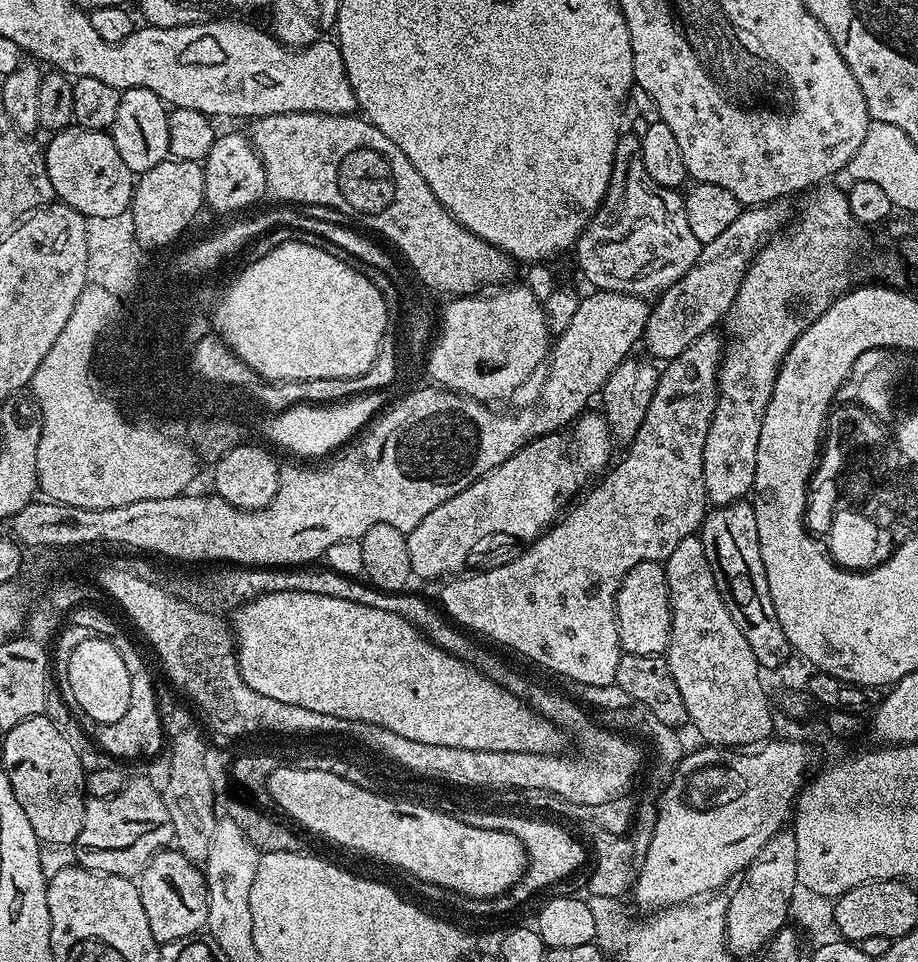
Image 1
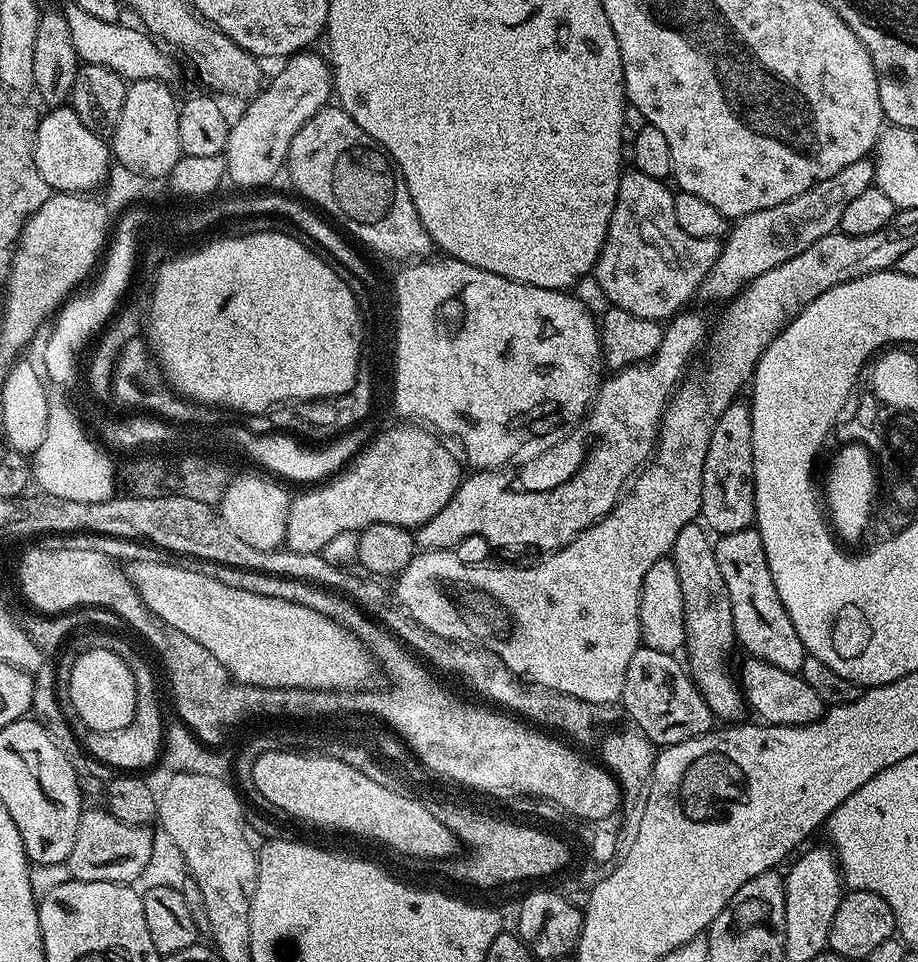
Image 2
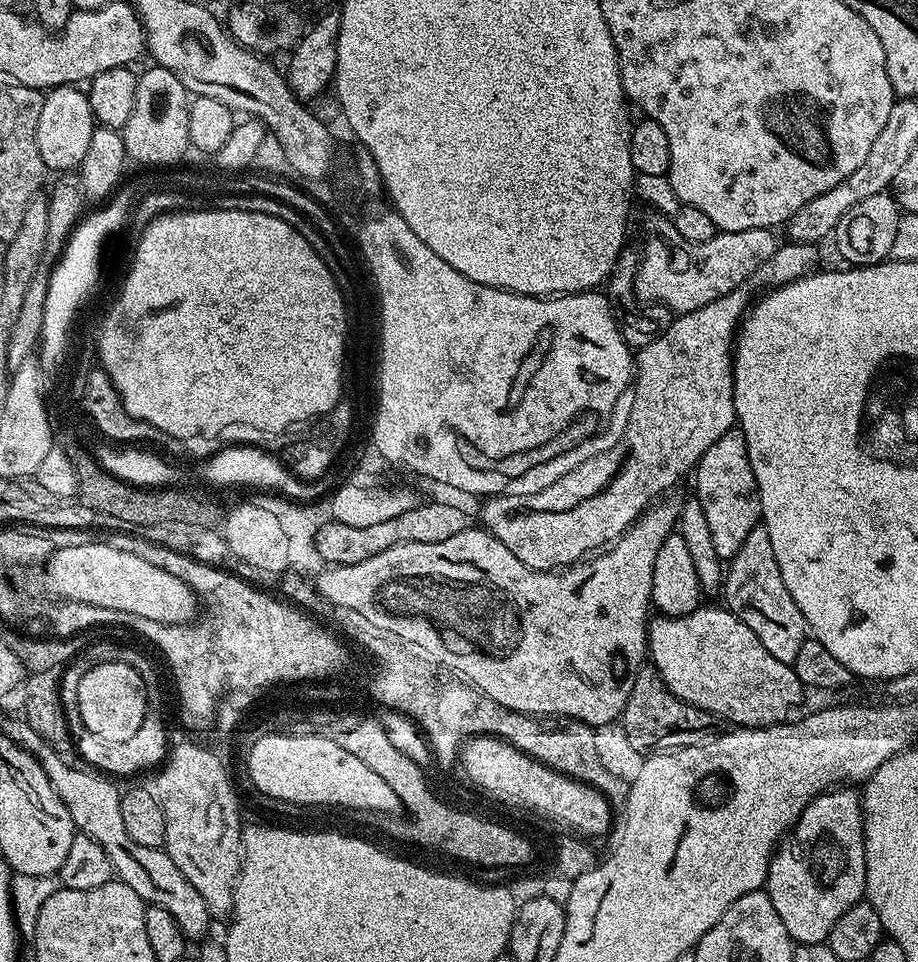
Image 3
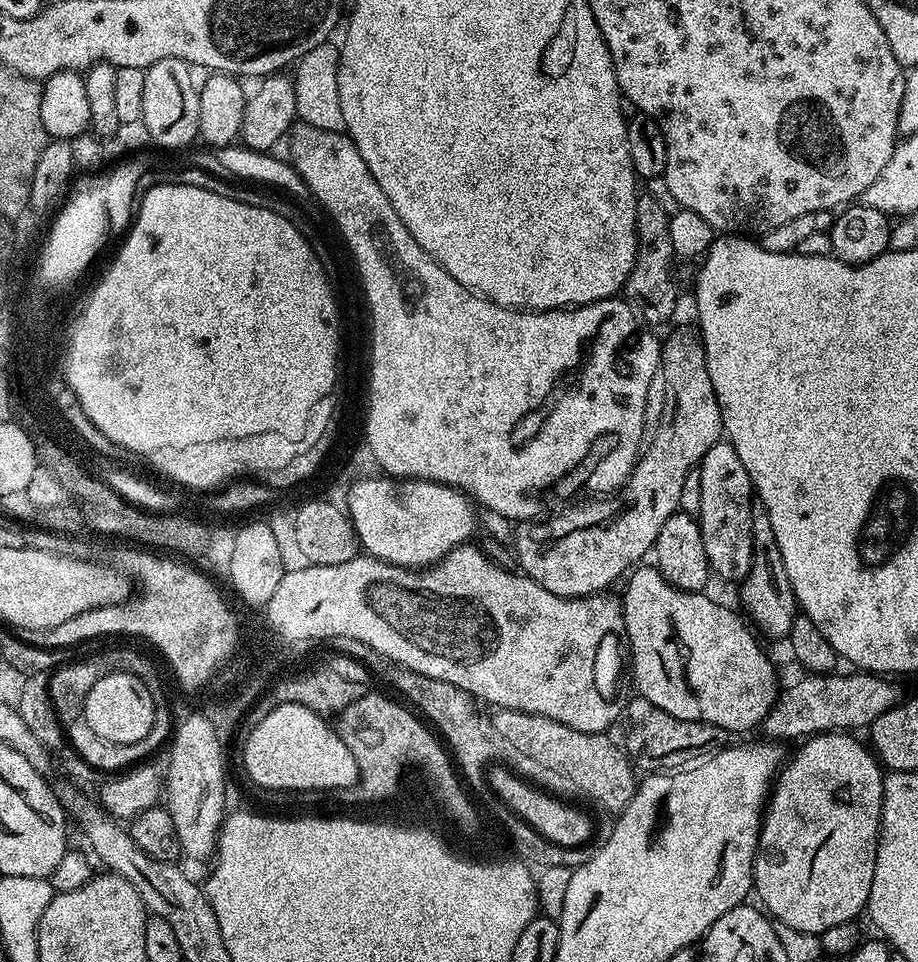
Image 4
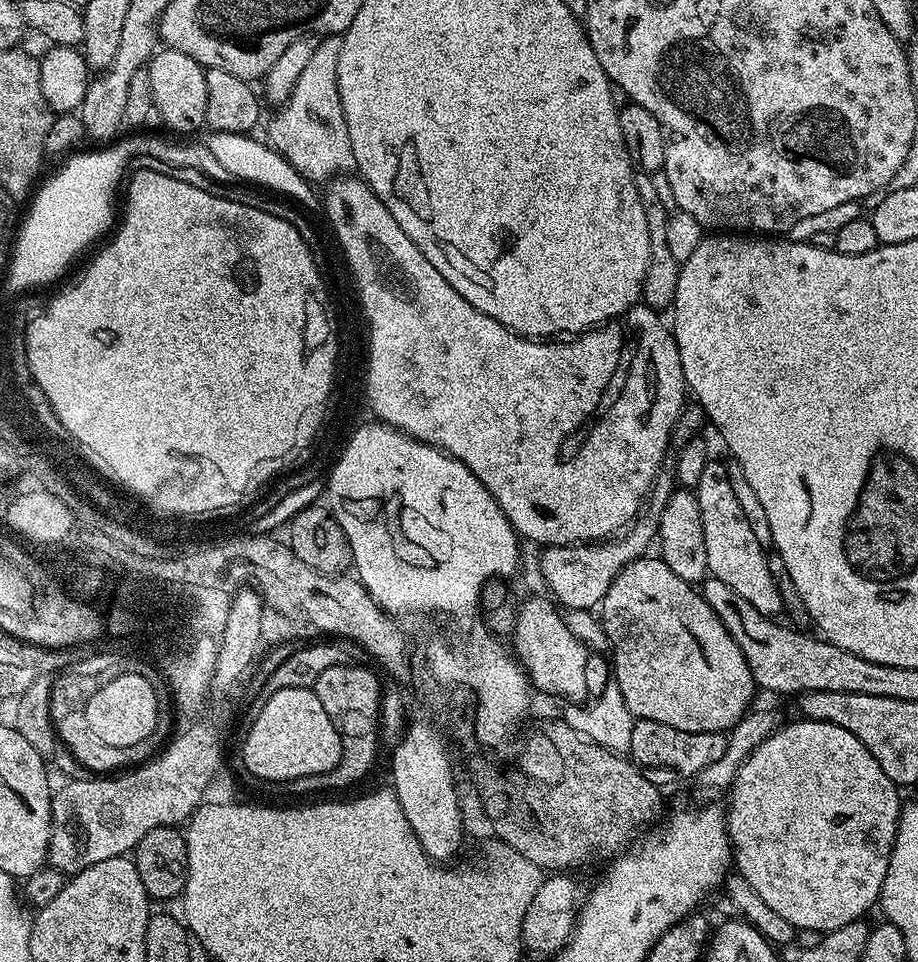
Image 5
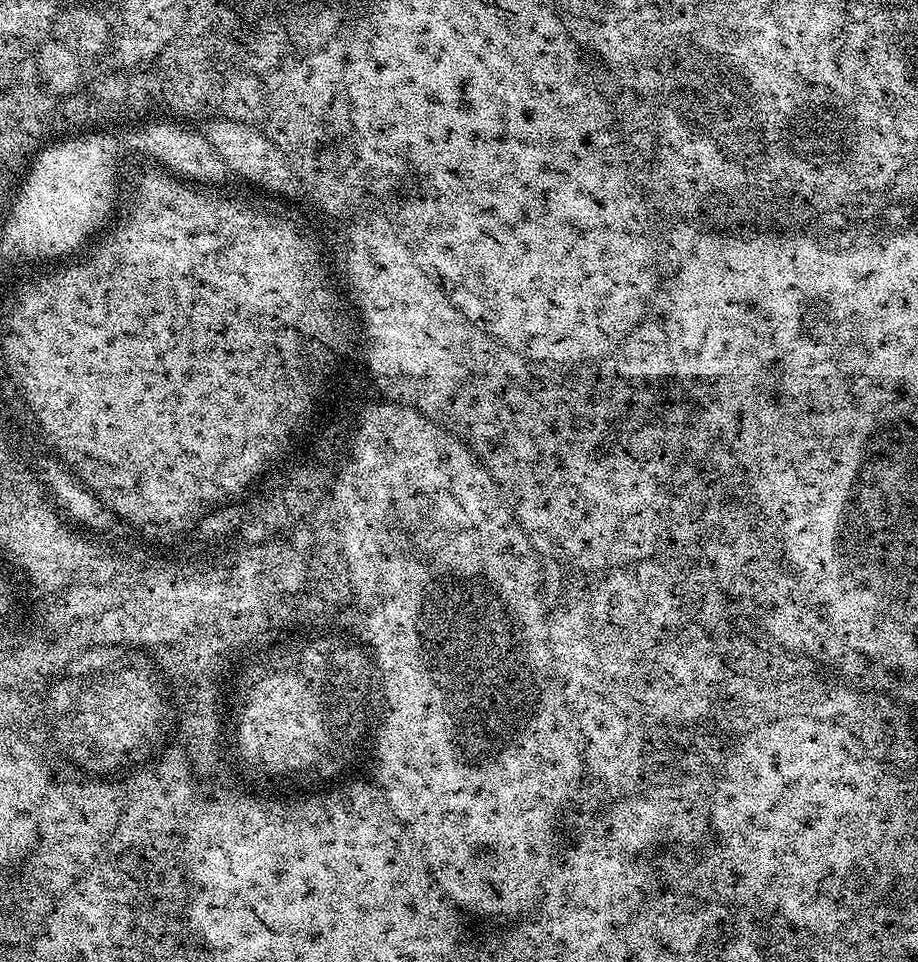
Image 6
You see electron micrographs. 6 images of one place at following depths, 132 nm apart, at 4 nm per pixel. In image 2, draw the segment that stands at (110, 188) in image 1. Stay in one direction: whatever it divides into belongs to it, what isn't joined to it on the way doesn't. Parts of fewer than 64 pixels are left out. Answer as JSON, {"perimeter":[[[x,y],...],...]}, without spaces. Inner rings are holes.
{"perimeter":[[[56,106],[48,113],[39,117],[36,126],[36,141],[34,142],[34,162],[38,166],[38,174],[46,178],[52,192],[82,192],[95,193],[96,187],[103,185],[110,171],[110,148],[105,137],[94,134],[82,126],[82,118],[70,106]]]}

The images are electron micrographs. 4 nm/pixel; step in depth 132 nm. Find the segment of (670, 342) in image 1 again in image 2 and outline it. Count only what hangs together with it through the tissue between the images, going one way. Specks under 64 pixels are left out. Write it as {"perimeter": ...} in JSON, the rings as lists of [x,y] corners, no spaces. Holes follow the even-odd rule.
{"perimeter":[[[871,159],[850,162],[850,166],[838,170],[834,178],[818,182],[806,190],[806,194],[798,194],[798,198],[790,198],[790,202],[782,202],[782,206],[770,206],[770,210],[758,210],[739,217],[731,225],[710,274],[702,282],[699,299],[729,301],[739,296],[758,274],[782,266],[782,262],[794,258],[794,254],[802,254],[806,246],[814,246],[818,238],[826,238],[826,234],[837,231],[848,203],[858,198],[862,190],[873,187],[875,179],[876,166]]]}

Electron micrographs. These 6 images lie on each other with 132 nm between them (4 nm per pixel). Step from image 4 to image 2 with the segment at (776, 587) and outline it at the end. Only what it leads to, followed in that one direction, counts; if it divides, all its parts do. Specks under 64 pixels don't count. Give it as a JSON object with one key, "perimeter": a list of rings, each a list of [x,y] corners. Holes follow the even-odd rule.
{"perimeter":[[[749,526],[720,536],[715,545],[718,570],[722,570],[726,590],[730,590],[730,606],[734,610],[734,630],[739,647],[744,647],[749,657],[778,666],[778,670],[799,673],[806,655],[802,638],[798,638],[798,630],[794,630],[794,622],[790,622],[790,614],[786,614],[786,606],[782,606],[782,598],[778,598],[760,533]]]}

